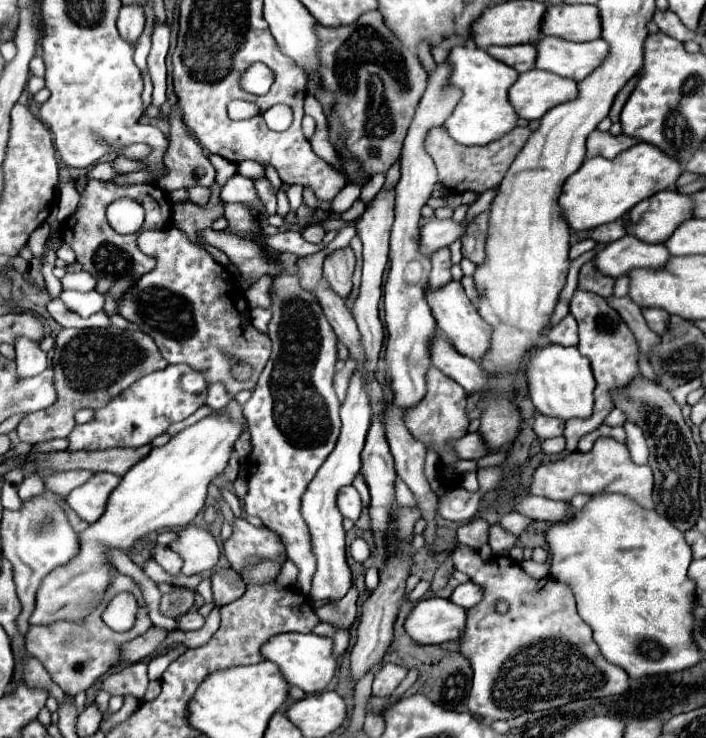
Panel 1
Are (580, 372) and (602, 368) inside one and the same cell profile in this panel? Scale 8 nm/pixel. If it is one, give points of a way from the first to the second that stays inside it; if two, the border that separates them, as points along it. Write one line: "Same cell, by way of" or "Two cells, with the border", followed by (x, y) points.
Two cells, with the border (565, 422), (575, 418), (588, 419), (588, 417), (592, 416), (595, 403), (594, 391), (596, 382), (590, 367), (590, 360), (578, 351), (577, 346)

